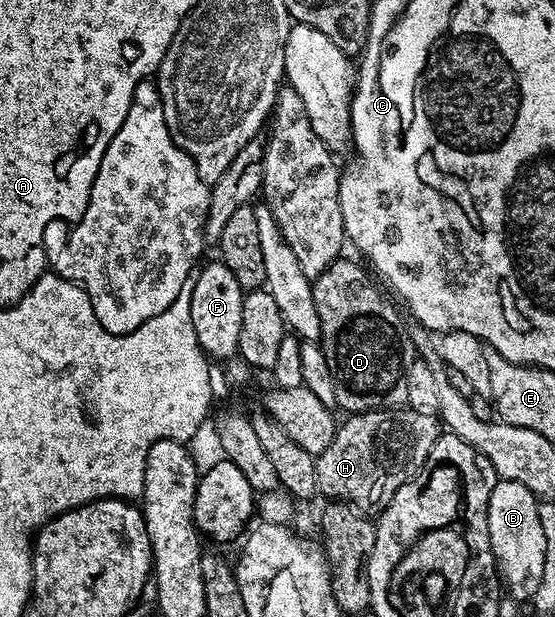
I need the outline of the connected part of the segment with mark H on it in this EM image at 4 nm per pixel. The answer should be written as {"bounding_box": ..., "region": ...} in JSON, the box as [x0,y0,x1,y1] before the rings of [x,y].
{"bounding_box":[315,408,441,511],"region":[[[388,408],[386,410],[366,410],[363,414],[353,414],[343,419],[335,427],[333,444],[325,448],[315,459],[316,484],[318,493],[324,499],[350,502],[360,511],[370,511],[370,506],[382,508],[406,487],[425,464],[433,444],[441,433],[441,423],[433,414],[422,414],[410,408]]]}

